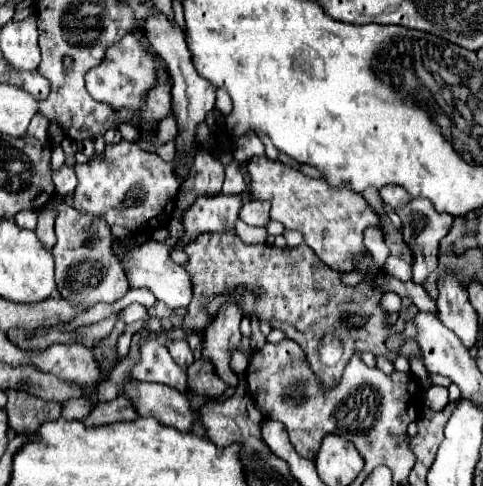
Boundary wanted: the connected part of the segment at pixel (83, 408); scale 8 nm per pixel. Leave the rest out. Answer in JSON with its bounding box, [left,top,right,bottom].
[62,398,92,420]

